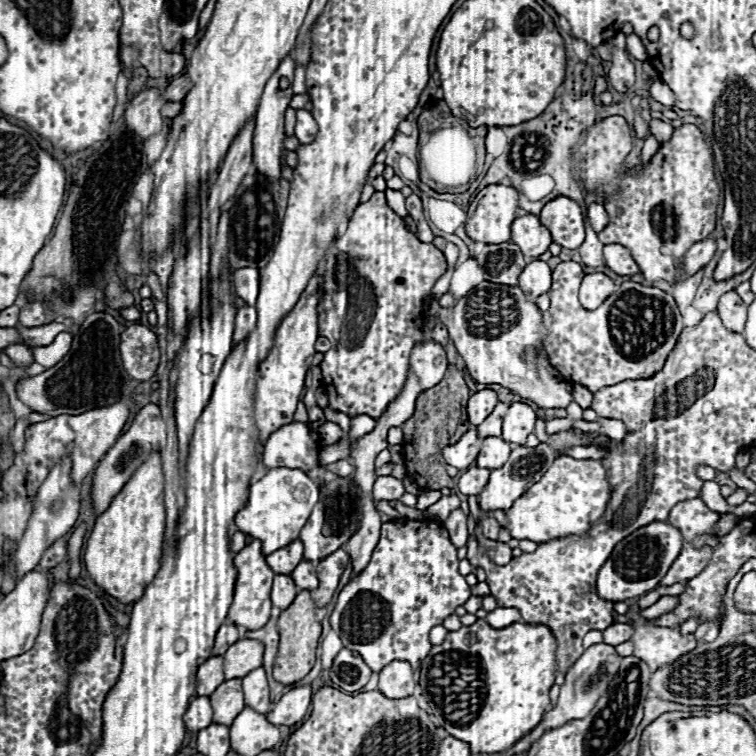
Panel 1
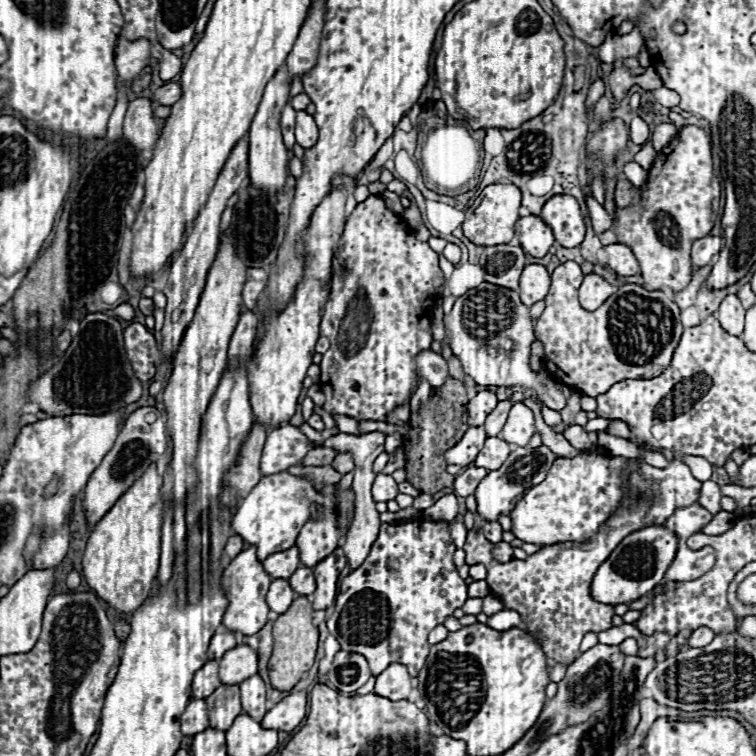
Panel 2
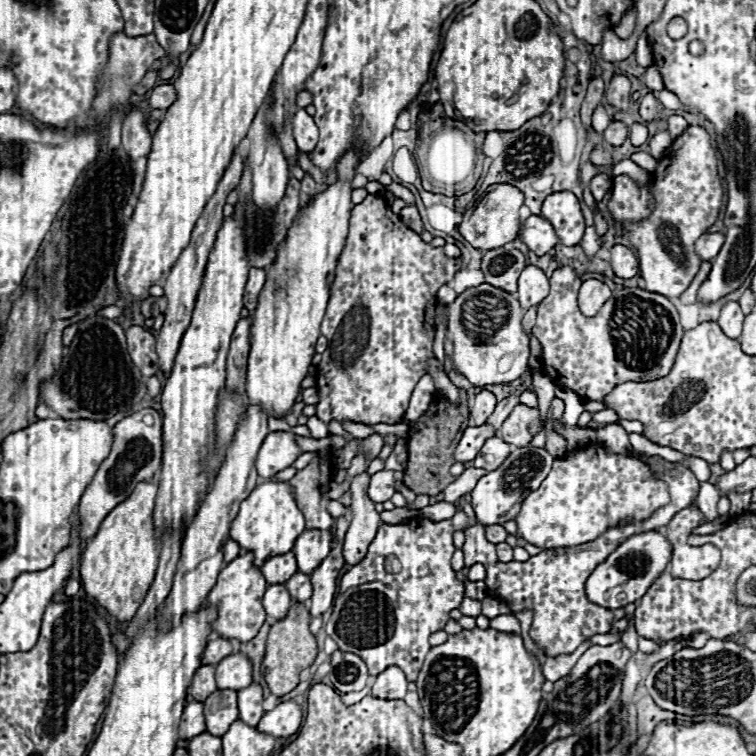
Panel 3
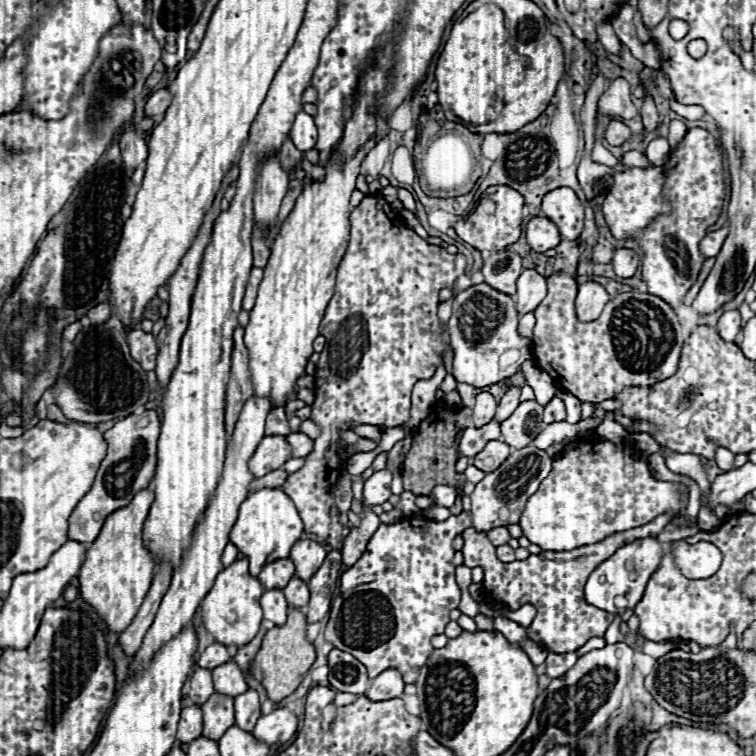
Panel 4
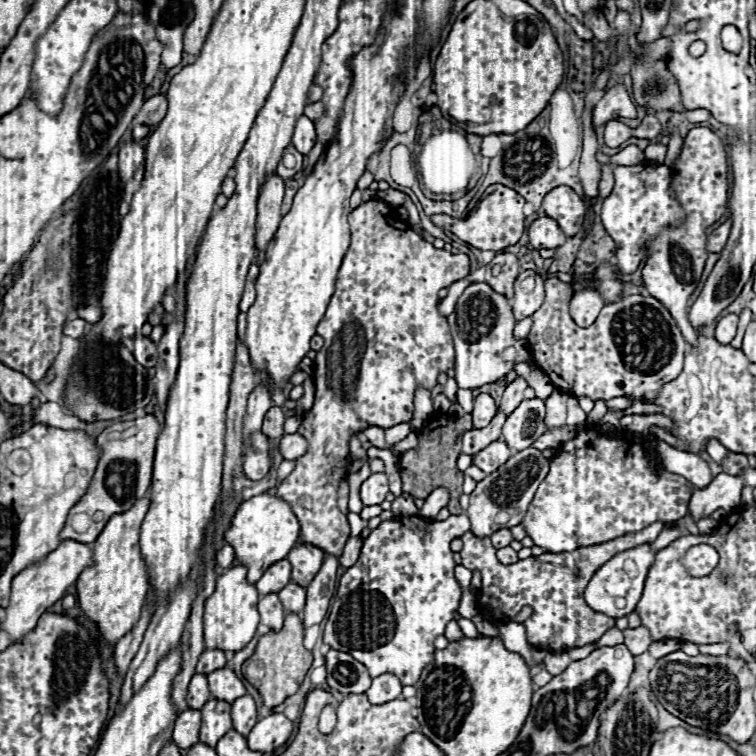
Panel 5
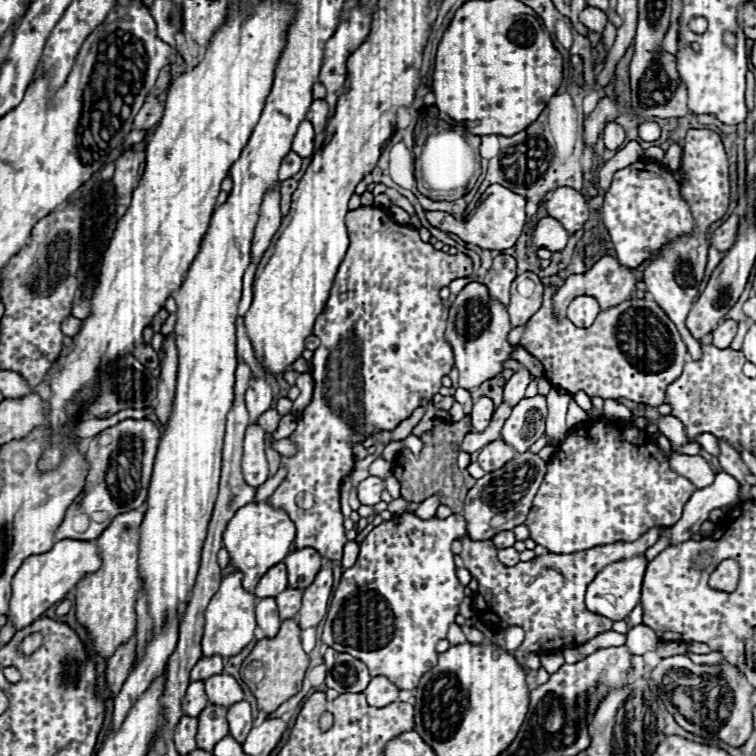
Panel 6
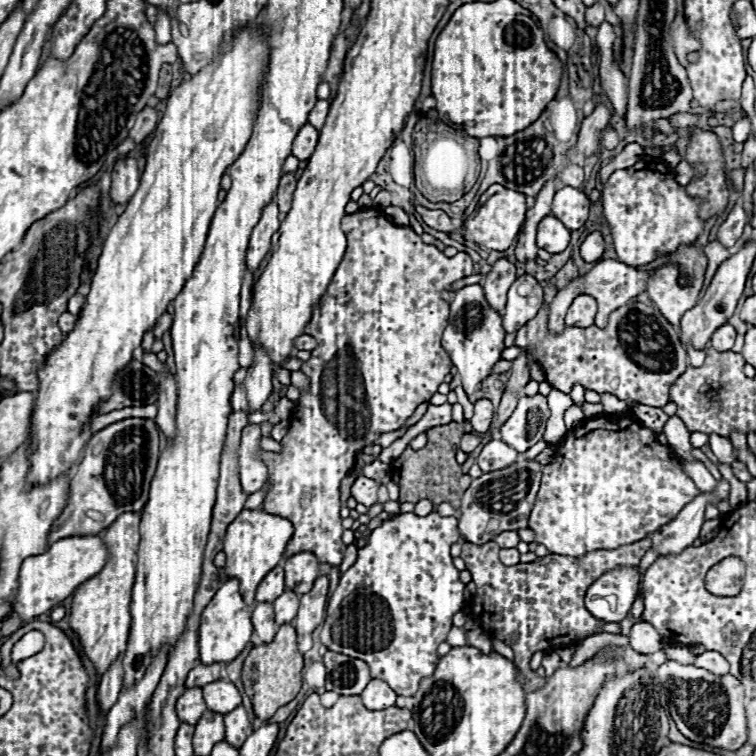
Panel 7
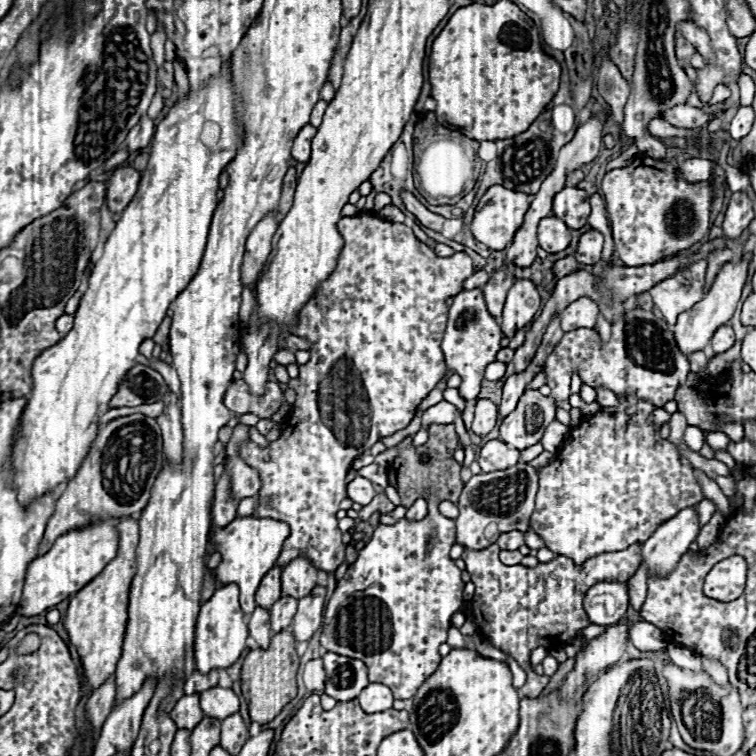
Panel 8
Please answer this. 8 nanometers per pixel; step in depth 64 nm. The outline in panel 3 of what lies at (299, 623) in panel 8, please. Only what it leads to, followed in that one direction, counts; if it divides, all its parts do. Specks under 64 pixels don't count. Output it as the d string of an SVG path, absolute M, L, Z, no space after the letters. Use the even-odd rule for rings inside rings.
M342 546L332 548L332 552L328 554L328 558L322 560L322 564L310 574L312 578L312 586L314 586L314 594L310 598L310 614L318 616L324 614L334 600L336 594L336 580L340 570L344 568L344 556L342 556Z

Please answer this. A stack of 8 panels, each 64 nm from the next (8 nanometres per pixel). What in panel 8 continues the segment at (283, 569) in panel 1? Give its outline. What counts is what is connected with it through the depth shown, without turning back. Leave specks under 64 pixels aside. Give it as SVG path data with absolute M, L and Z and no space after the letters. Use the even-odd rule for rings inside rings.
M276 566L272 568L260 582L258 592L256 592L256 604L262 608L270 608L282 594L282 584L280 584L280 576L282 576L282 568Z

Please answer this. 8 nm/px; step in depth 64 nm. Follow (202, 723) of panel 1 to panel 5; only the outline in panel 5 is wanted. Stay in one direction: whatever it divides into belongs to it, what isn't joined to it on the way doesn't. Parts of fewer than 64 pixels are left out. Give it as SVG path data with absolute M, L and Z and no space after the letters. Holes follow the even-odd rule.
M184 710L180 712L176 726L174 726L174 744L178 744L180 748L190 748L198 742L198 730L200 730L200 710Z

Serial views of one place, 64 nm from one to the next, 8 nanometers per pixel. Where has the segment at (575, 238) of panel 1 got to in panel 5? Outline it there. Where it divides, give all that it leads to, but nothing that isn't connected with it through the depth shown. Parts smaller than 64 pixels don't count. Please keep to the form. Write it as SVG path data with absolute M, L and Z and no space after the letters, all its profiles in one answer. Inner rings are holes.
M558 186L550 190L550 194L546 194L542 202L542 210L546 212L548 218L558 222L558 226L568 238L576 236L582 230L586 204L572 188Z

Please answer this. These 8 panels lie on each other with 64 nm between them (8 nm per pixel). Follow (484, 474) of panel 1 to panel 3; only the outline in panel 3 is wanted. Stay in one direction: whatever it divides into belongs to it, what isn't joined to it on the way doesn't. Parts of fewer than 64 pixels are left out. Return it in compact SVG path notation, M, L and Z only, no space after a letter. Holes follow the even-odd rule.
M466 468L466 470L462 472L462 476L458 476L448 488L442 490L444 500L446 500L446 502L456 502L456 500L460 500L462 496L470 494L470 492L474 490L476 482L478 482L484 474L486 474L484 468Z

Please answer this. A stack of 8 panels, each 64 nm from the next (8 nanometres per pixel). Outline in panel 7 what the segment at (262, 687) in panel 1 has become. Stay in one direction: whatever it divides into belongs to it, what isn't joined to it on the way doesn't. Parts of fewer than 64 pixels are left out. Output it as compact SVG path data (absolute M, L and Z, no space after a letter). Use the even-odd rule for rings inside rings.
M242 704L224 716L224 726L226 726L226 742L230 742L236 748L240 748L242 742L252 734L252 724Z

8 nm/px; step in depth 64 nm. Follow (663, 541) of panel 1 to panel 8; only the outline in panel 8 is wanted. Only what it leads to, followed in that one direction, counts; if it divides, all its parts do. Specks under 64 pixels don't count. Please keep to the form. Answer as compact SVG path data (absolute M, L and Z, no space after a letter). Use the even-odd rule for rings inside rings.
M598 582L586 592L584 598L588 618L598 626L612 626L614 622L622 620L628 606L628 582Z

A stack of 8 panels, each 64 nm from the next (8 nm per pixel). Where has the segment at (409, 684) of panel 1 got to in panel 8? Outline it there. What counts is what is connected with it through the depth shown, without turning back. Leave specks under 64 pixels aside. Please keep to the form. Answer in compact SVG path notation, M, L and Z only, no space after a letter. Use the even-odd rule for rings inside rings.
M370 682L362 694L358 696L360 700L360 706L372 714L372 712L382 712L382 710L390 710L392 708L392 702L394 702L394 696L392 696L392 690L388 686L382 686L380 682Z

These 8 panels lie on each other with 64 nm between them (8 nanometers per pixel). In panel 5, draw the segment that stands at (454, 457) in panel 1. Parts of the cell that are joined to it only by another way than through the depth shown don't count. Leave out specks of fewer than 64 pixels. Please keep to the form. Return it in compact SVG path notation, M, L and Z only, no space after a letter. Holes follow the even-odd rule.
M498 412L486 428L480 428L480 430L474 428L474 430L464 432L464 436L462 436L462 454L474 456L474 454L478 454L478 450L484 450L490 442L498 440L504 420L506 420L506 416L502 412Z

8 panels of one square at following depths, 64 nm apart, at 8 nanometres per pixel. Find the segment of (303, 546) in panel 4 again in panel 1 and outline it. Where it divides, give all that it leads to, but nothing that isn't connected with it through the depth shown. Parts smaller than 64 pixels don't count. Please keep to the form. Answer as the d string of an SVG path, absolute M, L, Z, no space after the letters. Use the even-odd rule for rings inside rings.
M336 476L320 488L320 498L314 504L312 516L300 532L300 540L304 542L304 558L310 562L318 562L338 550L342 544L350 540L354 530L358 530L362 518L362 490L350 478Z

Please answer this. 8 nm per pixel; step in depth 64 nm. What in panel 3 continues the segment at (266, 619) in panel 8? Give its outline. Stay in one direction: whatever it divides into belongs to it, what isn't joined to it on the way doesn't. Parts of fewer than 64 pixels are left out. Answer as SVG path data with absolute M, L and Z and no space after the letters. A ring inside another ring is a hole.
M272 584L272 586L268 586L268 590L262 598L262 604L264 604L268 616L282 620L292 604L292 598L290 598L290 592L286 590L284 584Z

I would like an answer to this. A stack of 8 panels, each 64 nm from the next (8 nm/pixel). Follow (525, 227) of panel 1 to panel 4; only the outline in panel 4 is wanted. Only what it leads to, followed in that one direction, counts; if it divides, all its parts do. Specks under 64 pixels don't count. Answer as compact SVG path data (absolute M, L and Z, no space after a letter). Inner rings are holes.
M534 216L528 220L526 224L526 242L530 244L530 248L538 254L556 248L560 244L560 234L558 228L548 220L548 218L540 218Z

